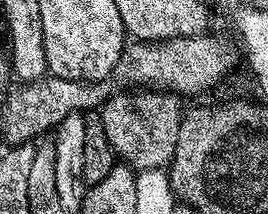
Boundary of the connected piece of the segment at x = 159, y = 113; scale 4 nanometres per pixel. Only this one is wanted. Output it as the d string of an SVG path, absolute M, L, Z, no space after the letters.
M139 88L134 92L121 90L111 95L100 109L102 127L105 128L106 139L113 147L116 157L132 170L163 170L170 167L177 148L177 132L183 122L185 106L182 106L180 95L154 88Z

